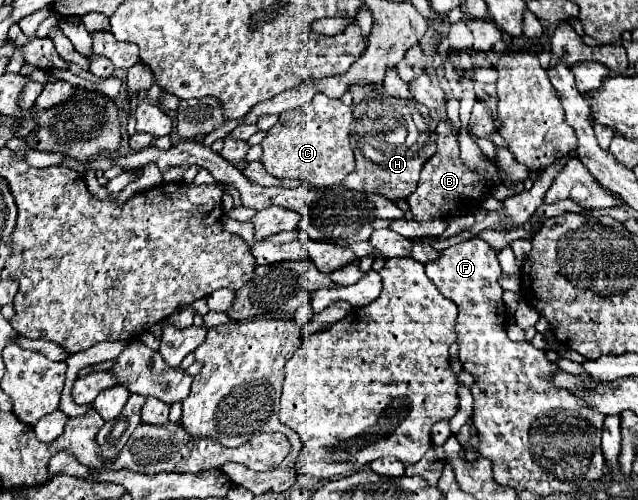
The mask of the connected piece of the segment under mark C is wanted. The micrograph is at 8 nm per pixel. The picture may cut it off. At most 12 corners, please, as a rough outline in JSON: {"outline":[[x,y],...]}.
{"outline":[[316,94],[262,140],[266,172],[314,186],[354,170],[352,108]]}

